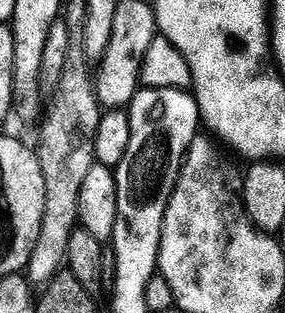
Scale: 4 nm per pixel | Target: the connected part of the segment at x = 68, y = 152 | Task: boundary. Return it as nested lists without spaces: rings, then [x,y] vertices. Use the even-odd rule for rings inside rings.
[[[66,69],[61,75],[59,86],[69,91],[53,99],[53,108],[47,111],[47,118],[39,129],[39,142],[36,144],[37,160],[43,169],[45,182],[45,204],[41,232],[35,241],[35,249],[29,258],[27,278],[30,284],[48,284],[54,275],[62,270],[66,262],[67,245],[73,232],[78,230],[79,193],[83,181],[96,160],[96,133],[103,108],[98,102],[93,77],[81,71]],[[49,115],[49,120],[48,119]]]

